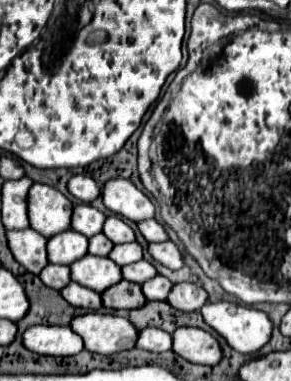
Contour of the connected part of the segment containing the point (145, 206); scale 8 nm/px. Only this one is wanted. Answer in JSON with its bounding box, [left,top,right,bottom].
[101,177,155,221]

